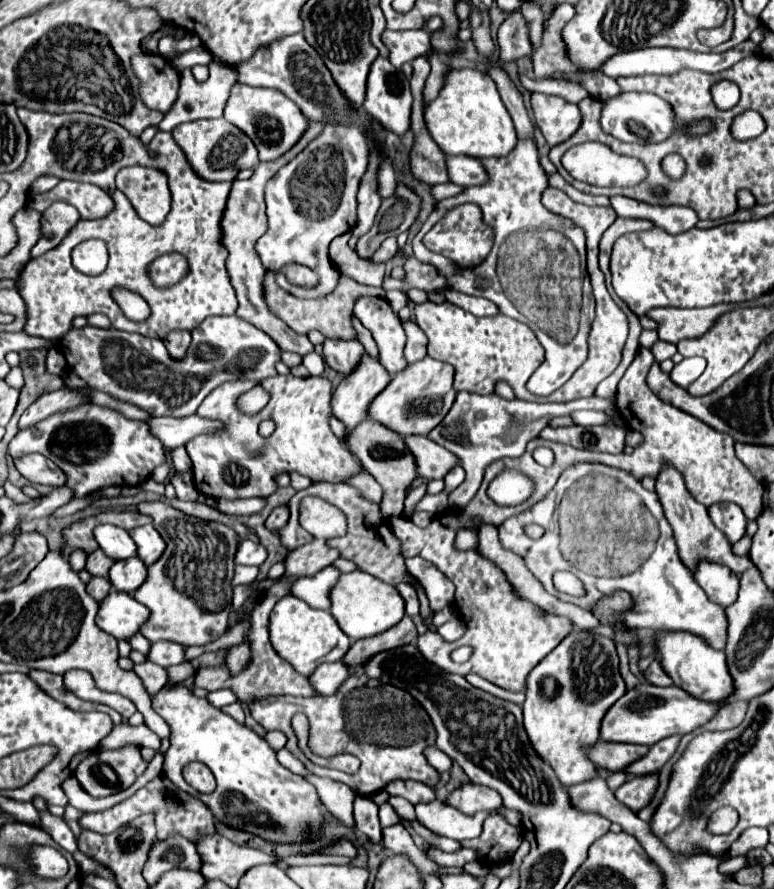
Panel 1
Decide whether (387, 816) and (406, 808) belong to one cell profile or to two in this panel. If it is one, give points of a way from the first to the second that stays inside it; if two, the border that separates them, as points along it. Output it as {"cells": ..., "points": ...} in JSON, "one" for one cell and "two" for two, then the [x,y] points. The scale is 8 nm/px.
{"cells":"two","points":[[389,801],[389,804],[391,804],[391,806],[395,809],[395,812],[397,812],[397,814],[399,816],[402,816],[405,820]]}

